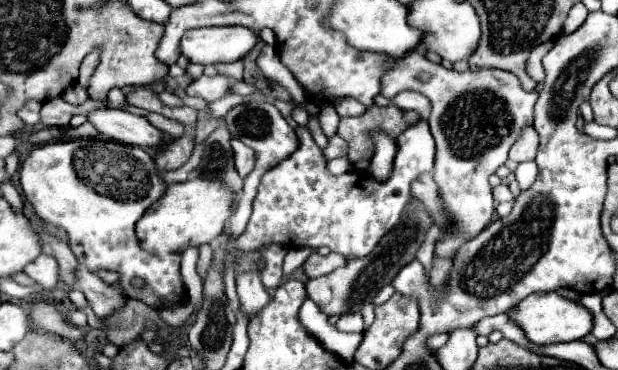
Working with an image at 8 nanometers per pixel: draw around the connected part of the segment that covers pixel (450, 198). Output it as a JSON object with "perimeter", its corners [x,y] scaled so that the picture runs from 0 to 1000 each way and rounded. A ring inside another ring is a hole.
{"perimeter":[[[676,135],[641,157],[621,200],[618,259],[638,265],[650,243],[680,249],[699,281],[693,335],[706,378],[702,486],[712,508],[712,546],[731,595],[731,627],[712,638],[706,686],[728,697],[754,649],[764,649],[793,605],[799,541],[790,476],[822,432],[822,405],[838,378],[838,357],[861,335],[871,249],[845,243],[828,195],[803,184],[738,195],[689,162]]]}

